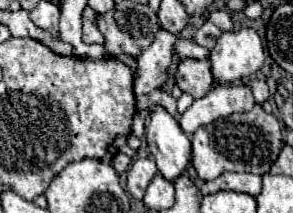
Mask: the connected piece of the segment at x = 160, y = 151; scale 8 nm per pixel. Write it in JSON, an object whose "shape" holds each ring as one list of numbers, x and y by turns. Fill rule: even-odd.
{"shape":[[152,109,152,119,146,129,146,141,158,165,158,173,168,181,178,179,190,161,190,139,166,109]]}

